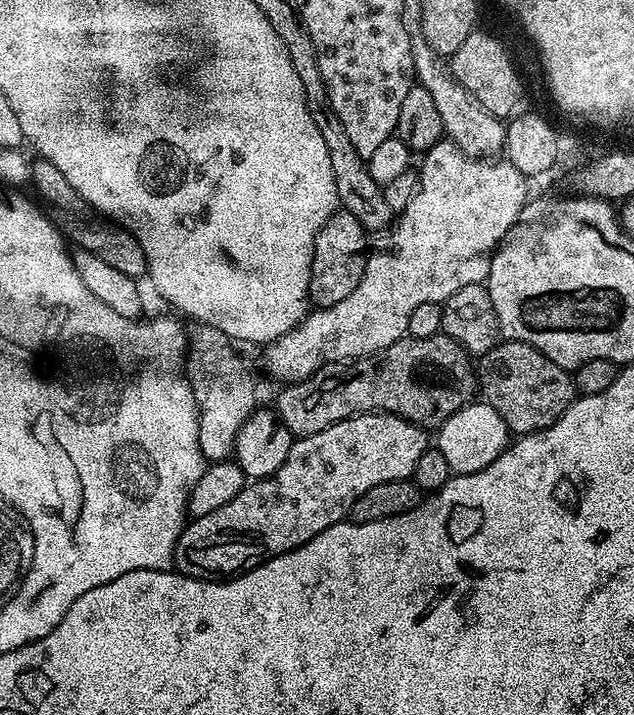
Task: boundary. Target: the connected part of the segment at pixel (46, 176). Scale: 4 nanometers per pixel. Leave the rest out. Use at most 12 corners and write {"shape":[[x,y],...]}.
{"shape":[[37,159],[30,184],[61,233],[140,278],[146,254],[91,208],[58,166]]}

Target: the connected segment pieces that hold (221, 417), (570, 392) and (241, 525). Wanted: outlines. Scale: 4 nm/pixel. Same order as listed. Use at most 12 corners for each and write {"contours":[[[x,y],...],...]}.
{"contours":[[[187,333],[186,371],[205,461],[236,451],[258,407],[237,345]],[[501,339],[478,388],[516,434],[552,427],[578,396],[569,369]],[[389,412],[293,439],[273,476],[185,523],[175,571],[231,578],[409,479],[425,429]]]}

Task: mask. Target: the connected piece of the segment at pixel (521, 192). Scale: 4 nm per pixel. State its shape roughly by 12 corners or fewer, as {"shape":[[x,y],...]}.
{"shape":[[447,138],[355,290],[263,345],[297,384],[487,281],[529,177]]}

